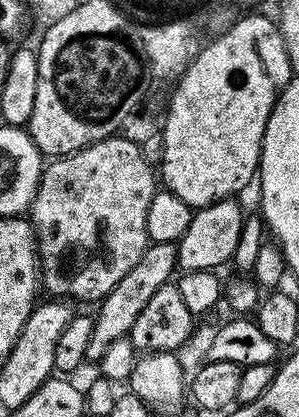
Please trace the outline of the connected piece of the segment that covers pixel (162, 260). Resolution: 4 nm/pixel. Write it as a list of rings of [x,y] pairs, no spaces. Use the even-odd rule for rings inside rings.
[[[151,242],[146,245],[144,254],[140,254],[140,262],[136,262],[136,266],[132,266],[132,270],[128,270],[128,274],[124,274],[124,278],[120,278],[120,282],[116,282],[116,286],[112,286],[110,293],[103,296],[97,305],[97,308],[99,307],[98,312],[93,313],[92,338],[88,338],[88,346],[86,347],[87,361],[97,362],[102,360],[104,350],[108,350],[108,346],[112,346],[112,342],[116,342],[116,338],[124,338],[130,335],[140,310],[144,310],[144,306],[148,306],[152,294],[156,294],[156,290],[160,290],[160,286],[171,283],[177,268],[177,244],[169,244],[168,242],[155,244]]]

